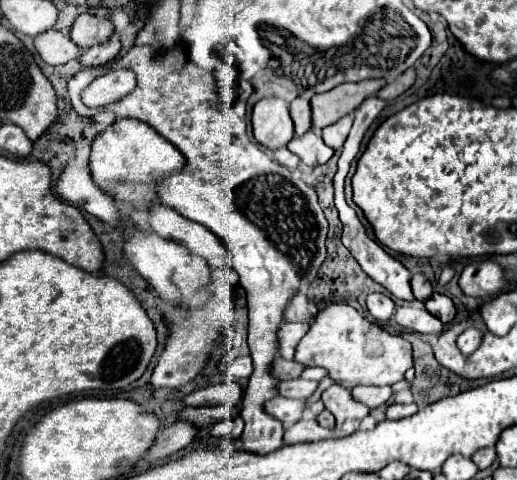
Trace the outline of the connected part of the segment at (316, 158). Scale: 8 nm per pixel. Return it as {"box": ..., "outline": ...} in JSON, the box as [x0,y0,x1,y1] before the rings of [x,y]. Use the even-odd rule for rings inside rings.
{"box":[287,131,335,165],"outline":[[[307,131],[307,135],[299,137],[299,139],[293,139],[291,143],[287,143],[289,151],[295,153],[305,165],[323,165],[331,159],[331,155],[335,151],[331,151],[331,147],[327,147],[323,143],[323,137],[319,131]]]}

